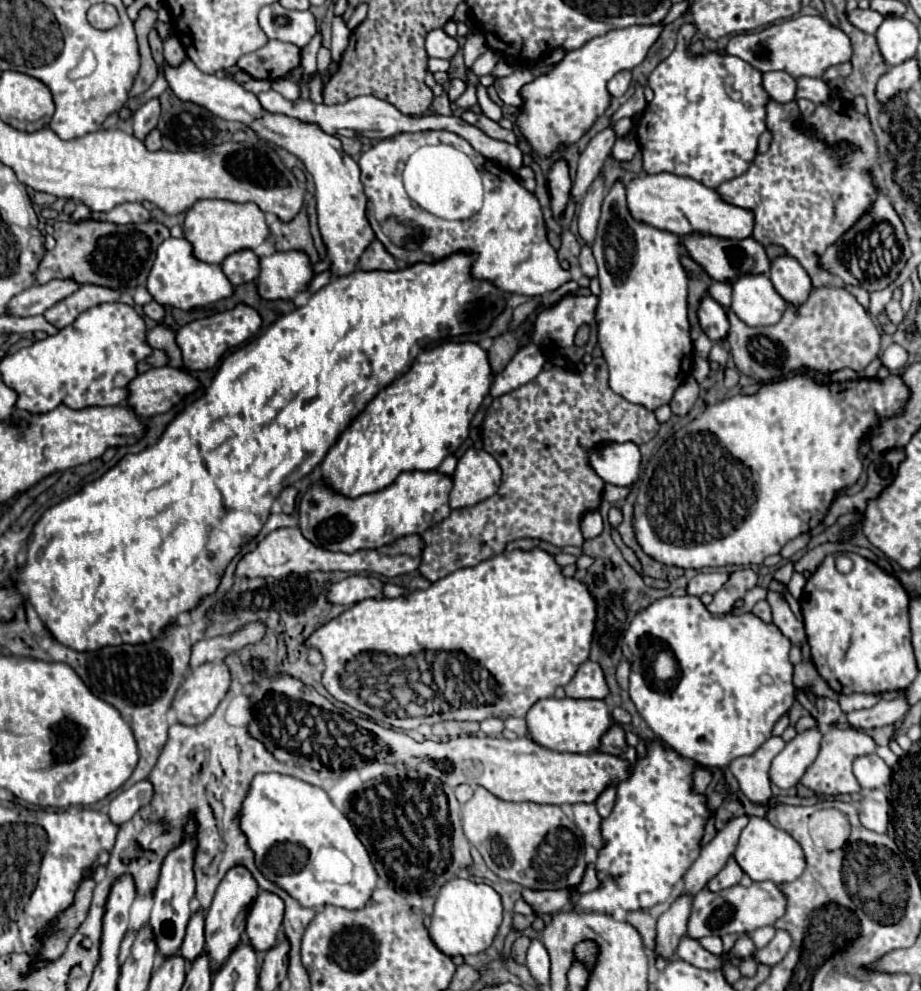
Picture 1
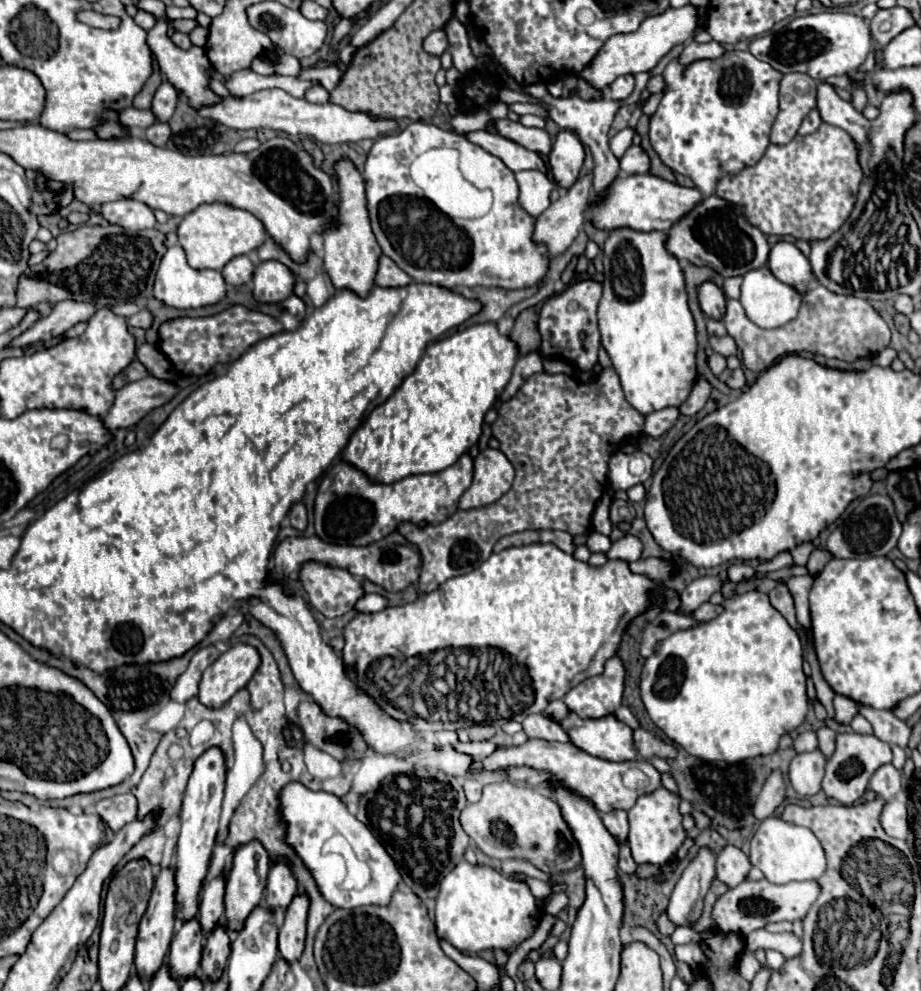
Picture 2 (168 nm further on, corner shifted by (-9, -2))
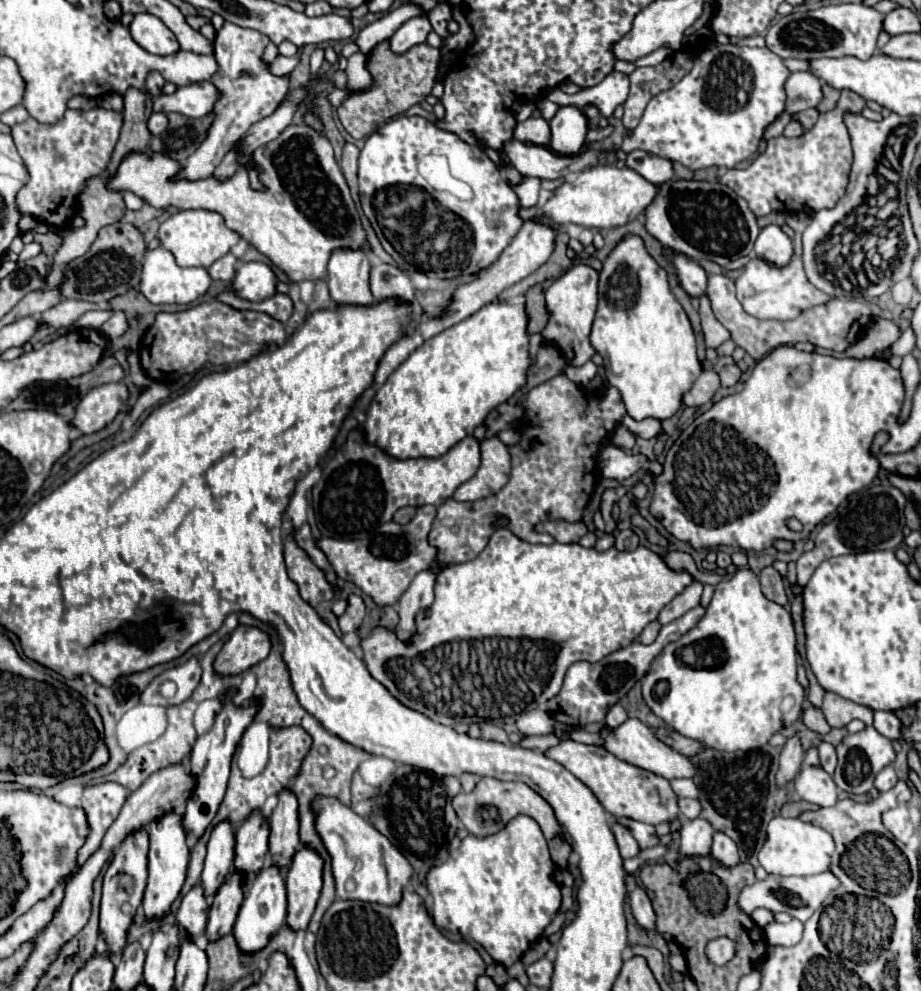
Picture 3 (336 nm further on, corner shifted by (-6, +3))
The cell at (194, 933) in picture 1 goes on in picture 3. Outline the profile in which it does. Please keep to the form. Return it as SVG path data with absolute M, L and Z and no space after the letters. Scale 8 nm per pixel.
M224 821L212 829L208 841L206 865L200 879L206 897L214 895L226 881L226 877L232 873L232 861L234 861L234 835L230 823Z

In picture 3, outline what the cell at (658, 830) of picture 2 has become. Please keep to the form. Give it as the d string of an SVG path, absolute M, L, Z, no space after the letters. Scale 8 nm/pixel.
M624 817L622 823L630 829L630 833L634 835L634 839L638 841L640 849L650 849L650 847L654 847L654 845L660 843L660 837L656 835L656 827L654 825L640 823L640 821L634 821L630 817Z

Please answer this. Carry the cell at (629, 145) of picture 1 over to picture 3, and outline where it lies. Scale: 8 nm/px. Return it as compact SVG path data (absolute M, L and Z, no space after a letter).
M632 151L626 155L626 165L634 171L638 171L642 177L646 177L650 183L660 185L674 177L672 163L668 159L662 159L658 155L646 153L646 151Z

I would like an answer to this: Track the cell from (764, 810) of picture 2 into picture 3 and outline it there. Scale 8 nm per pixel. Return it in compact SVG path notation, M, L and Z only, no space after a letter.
M796 737L788 739L786 745L782 747L780 753L780 765L778 765L778 773L776 773L776 787L784 787L786 783L790 783L796 773L802 767L802 757L804 757L804 749L800 745L800 741Z

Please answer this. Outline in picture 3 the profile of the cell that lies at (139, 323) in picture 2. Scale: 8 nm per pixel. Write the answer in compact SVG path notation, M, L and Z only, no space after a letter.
M116 311L98 331L102 335L106 335L108 339L116 339L116 337L122 337L128 329L128 321L126 321L126 313L124 311Z

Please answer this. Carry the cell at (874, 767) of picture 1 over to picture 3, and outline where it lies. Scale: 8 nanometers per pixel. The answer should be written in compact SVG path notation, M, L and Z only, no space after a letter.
M886 765L886 767L876 775L874 787L876 787L878 791L888 791L888 789L892 789L896 783L898 783L898 777L896 777L894 767L892 767L892 765Z

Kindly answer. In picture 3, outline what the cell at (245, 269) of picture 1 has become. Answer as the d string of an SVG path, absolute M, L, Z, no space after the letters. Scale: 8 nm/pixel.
M226 253L218 261L214 261L214 265L208 269L208 273L210 273L212 279L232 281L234 275L236 275L236 263L238 263L238 259L232 253Z

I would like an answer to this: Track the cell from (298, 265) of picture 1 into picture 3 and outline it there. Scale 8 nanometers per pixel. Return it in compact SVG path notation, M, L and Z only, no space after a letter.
M240 263L234 279L234 293L248 301L264 301L276 295L276 275L266 263Z

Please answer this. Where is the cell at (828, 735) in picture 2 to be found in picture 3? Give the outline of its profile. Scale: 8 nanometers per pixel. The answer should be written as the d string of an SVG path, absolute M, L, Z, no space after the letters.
M822 741L818 745L818 757L820 757L820 763L822 763L824 771L828 771L832 775L834 767L836 767L836 751L834 751L834 745L828 743L828 741Z

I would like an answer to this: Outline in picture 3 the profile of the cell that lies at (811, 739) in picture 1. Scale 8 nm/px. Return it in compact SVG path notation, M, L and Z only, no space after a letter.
M804 765L800 769L800 773L794 779L794 789L800 795L800 799L816 803L820 807L830 807L838 801L832 777L816 765Z

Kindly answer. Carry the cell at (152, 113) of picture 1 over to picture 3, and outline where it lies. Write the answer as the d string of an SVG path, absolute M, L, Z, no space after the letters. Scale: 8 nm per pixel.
M152 71L152 73L148 75L148 79L146 79L146 89L148 89L148 93L150 93L152 97L158 97L158 95L162 95L162 89L164 89L164 85L166 85L164 77L162 77L160 73L156 73L156 71Z

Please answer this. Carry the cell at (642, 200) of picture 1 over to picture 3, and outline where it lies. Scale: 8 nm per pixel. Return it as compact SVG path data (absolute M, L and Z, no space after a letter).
M596 165L578 173L574 179L566 181L552 197L542 205L542 213L556 225L576 223L590 229L612 229L628 225L630 221L644 215L646 207L658 193L658 185L646 181L640 173L630 167L616 165Z

